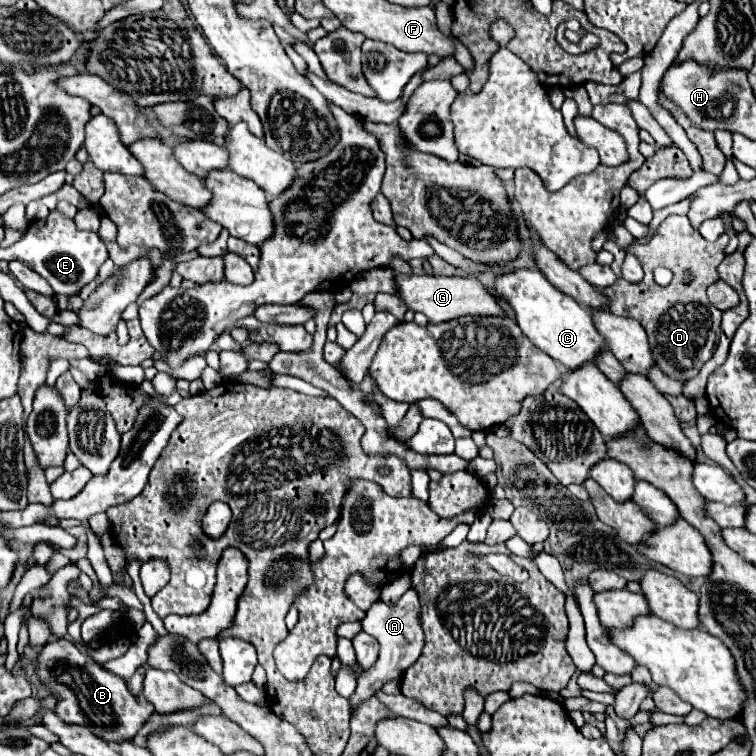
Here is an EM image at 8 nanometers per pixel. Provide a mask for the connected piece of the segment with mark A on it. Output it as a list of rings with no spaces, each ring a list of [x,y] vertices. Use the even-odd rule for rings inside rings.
[[[414,589],[407,590],[394,604],[386,604],[378,598],[368,608],[368,612],[362,620],[362,630],[372,634],[380,642],[380,656],[378,656],[378,664],[374,664],[370,670],[366,670],[366,676],[358,678],[358,688],[356,688],[354,696],[350,698],[352,708],[354,708],[354,704],[360,704],[362,700],[370,698],[376,690],[380,690],[384,682],[400,680],[404,676],[406,668],[410,668],[410,664],[414,664],[418,660],[418,656],[422,652],[424,636],[422,636],[422,628],[418,624],[417,592]]]

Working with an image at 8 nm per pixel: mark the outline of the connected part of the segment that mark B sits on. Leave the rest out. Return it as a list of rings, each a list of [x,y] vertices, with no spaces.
[[[64,638],[48,642],[32,664],[36,668],[38,680],[56,698],[54,712],[66,722],[88,726],[96,736],[102,736],[106,742],[132,740],[140,726],[154,712],[154,706],[148,700],[140,702],[138,696],[130,692],[122,676],[112,674],[102,664],[98,664],[88,652],[80,652],[76,644]]]

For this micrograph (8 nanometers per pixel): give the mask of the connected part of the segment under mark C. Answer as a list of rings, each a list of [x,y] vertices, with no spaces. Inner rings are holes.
[[[518,268],[496,274],[494,294],[510,304],[524,336],[566,368],[576,368],[578,364],[594,360],[600,350],[608,348],[604,338],[594,328],[590,310],[580,306],[568,294],[556,290],[540,270]]]

